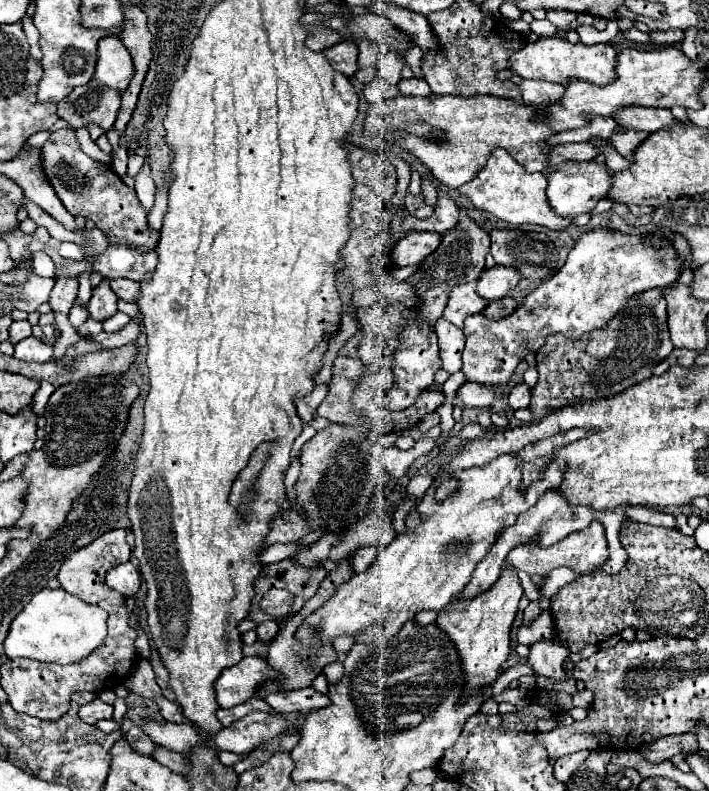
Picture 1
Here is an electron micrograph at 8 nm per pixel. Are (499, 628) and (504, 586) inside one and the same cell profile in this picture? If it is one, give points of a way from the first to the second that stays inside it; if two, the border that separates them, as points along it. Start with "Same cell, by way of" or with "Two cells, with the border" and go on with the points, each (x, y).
Same cell, by way of (499, 609)

